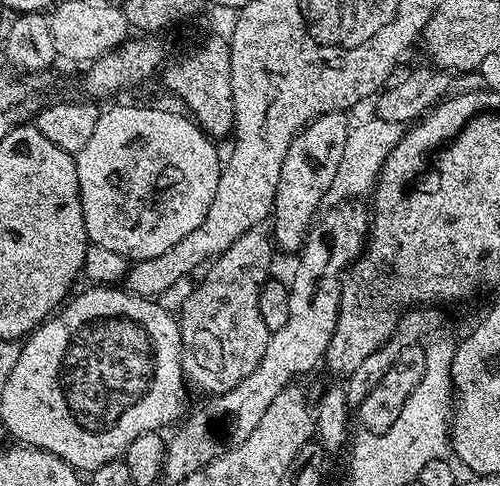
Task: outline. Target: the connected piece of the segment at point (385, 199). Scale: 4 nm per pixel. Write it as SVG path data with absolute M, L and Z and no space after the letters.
M468 91L456 93L439 101L425 117L413 122L400 139L400 143L392 147L392 153L388 155L388 159L384 159L384 165L372 190L372 199L377 201L378 205L394 205L394 197L398 197L398 185L402 185L402 181L406 181L406 177L410 177L410 173L414 173L414 169L422 165L422 157L426 157L426 149L430 149L430 145L438 145L442 137L450 137L454 129L462 125L462 121L469 121L479 116L483 98L471 97Z

